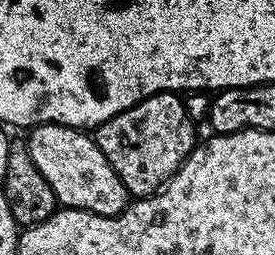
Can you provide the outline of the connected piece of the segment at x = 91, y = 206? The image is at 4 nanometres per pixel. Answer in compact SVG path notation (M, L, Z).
M45 122L28 134L31 135L26 135L25 141L29 156L33 156L33 164L37 164L41 176L49 180L49 188L53 188L55 201L60 207L113 216L129 205L125 184L117 172L113 172L109 160L105 160L105 152L101 152L90 133L74 126Z

